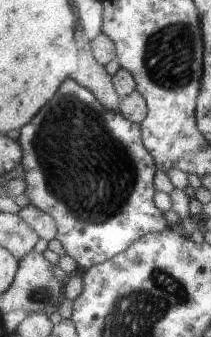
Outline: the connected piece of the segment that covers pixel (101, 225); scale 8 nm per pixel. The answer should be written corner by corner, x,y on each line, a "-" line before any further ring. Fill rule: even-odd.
72,77
67,78
63,86
60,88
58,94
55,94
54,98
51,98
50,102
47,102
47,106
33,118
33,122
29,122
27,126
20,130
20,137
18,142
25,152
23,158
22,167
24,174
22,179
25,181
26,189
24,195
29,200
29,205
43,210
51,214
59,226
57,230
56,239
63,246
65,253
71,256
78,264
79,270
84,271
91,269
97,264
102,264
111,258
114,258
117,254
124,252
132,246
133,242
141,240
141,238
147,236
147,234
155,232
167,232
167,230
173,230
173,227
178,225
177,223
167,222
163,212
155,206
153,196
155,196
155,172
158,170
155,158
151,156
150,151
147,150
146,144
143,142
142,126
141,124
135,124
131,122
121,114
120,111
107,110
99,102
99,98
89,88
83,87
77,80

